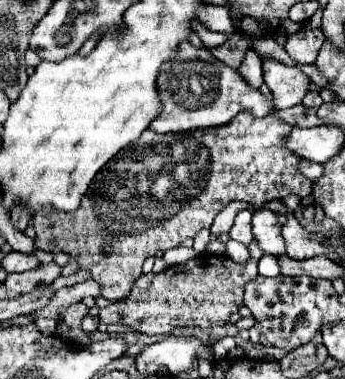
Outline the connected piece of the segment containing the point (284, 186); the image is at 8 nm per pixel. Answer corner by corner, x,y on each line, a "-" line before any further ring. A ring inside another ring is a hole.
240,112
234,118
234,124
218,128
218,132
192,130
160,136
160,142
166,144
168,154
158,152
158,144
136,146
136,150
128,156
116,154
92,180
80,208
72,214
72,222
68,212
42,210
34,214
34,244
46,252
68,252
78,260
80,268
88,268
92,272
92,280
102,286
104,298
122,300
142,274
142,264
148,256
156,254
158,250
166,252
176,248
184,238
194,238
202,228
210,228
216,214
220,214
230,202
242,200
258,210
274,198
284,198
288,194
306,198
312,192
312,180
306,180
298,170
302,158
284,146
290,130
294,130
294,126
286,124
274,114
268,114
266,118
254,118
250,112
-
228,160
234,160
234,170
226,170

